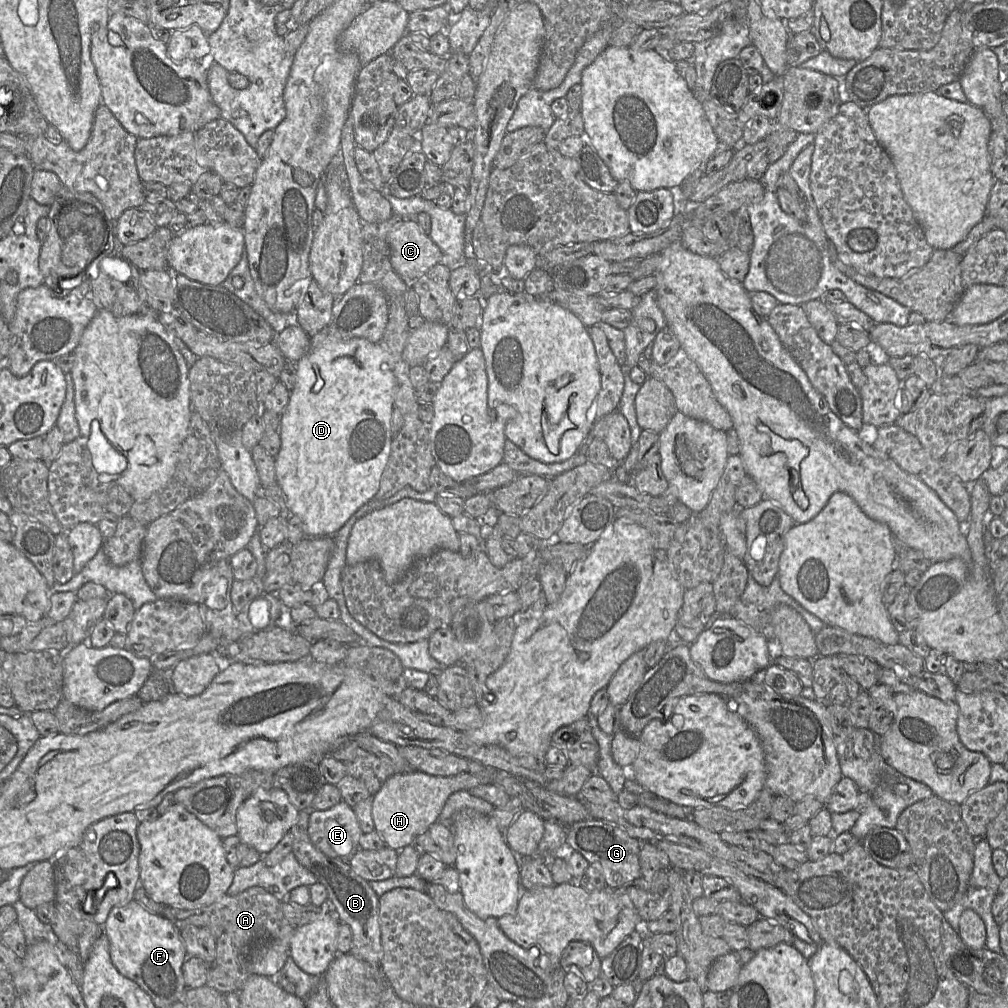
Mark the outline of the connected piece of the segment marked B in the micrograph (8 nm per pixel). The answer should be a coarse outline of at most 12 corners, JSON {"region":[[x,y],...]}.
{"region":[[311,810],[291,827],[292,853],[328,892],[353,935],[350,954],[373,966],[383,956],[379,896],[348,861],[308,835]]}

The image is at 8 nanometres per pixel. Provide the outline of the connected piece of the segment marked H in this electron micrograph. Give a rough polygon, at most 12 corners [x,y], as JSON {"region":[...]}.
{"region":[[398,773],[372,796],[375,829],[400,851],[439,820],[448,797],[489,780]]}

